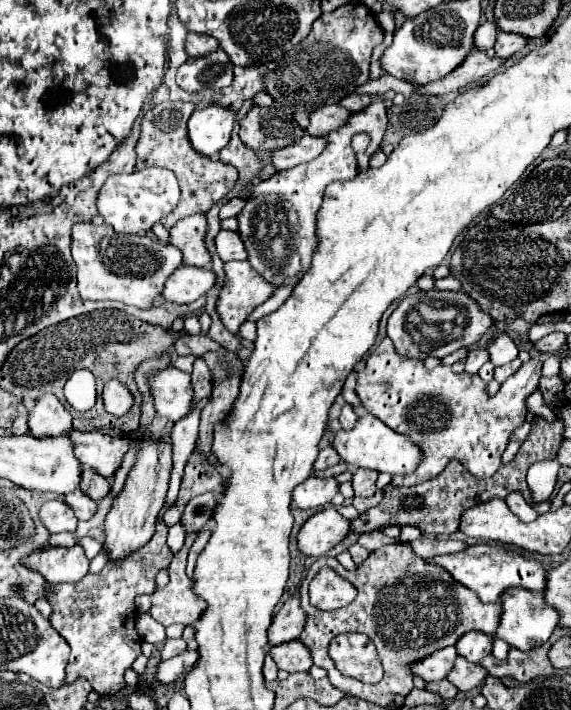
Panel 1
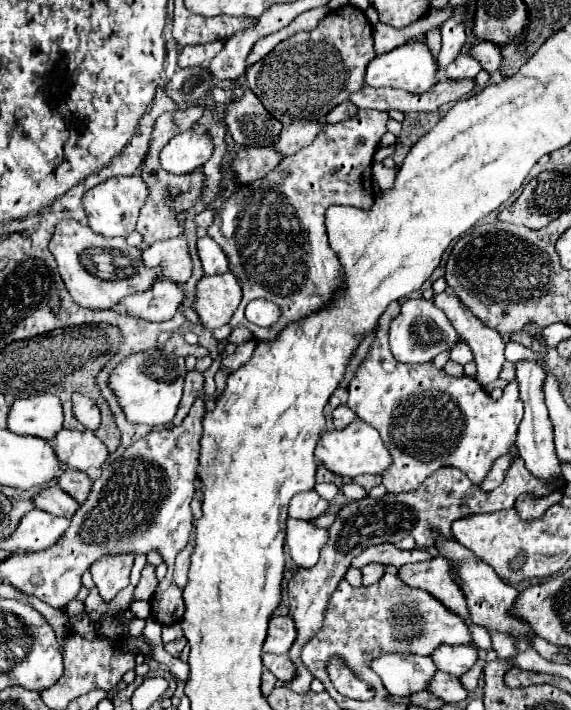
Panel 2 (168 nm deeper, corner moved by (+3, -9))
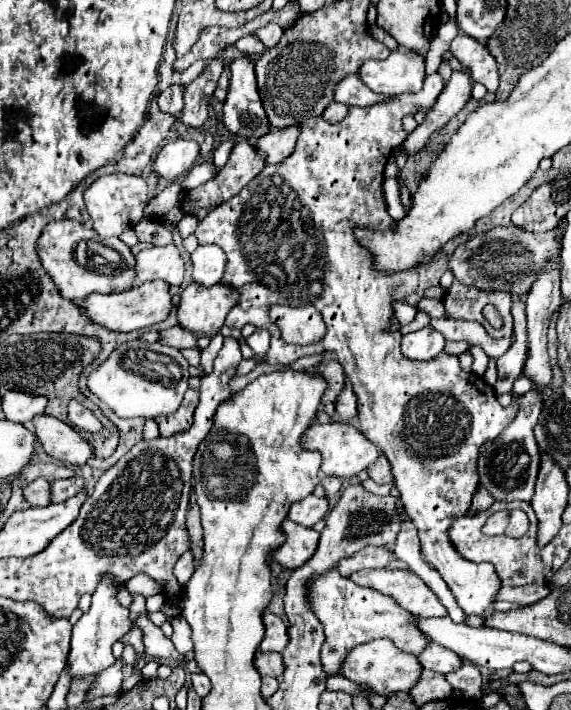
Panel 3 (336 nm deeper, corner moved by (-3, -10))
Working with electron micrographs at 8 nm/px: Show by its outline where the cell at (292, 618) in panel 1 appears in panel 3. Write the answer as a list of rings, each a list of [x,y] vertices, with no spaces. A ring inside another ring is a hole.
[[[264,612],[264,640],[260,642],[262,652],[282,652],[288,644],[288,628],[286,624],[272,612]]]

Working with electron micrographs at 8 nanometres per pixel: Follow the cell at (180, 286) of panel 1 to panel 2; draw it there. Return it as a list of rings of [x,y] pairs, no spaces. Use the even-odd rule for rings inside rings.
[[[160,279],[150,291],[128,295],[122,299],[126,311],[148,321],[168,321],[184,305],[184,289],[172,279]]]

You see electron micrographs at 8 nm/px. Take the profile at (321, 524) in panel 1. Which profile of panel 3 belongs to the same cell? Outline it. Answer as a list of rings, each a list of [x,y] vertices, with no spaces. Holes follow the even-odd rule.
[[[288,518],[280,528],[286,534],[286,540],[278,550],[272,552],[272,560],[284,568],[298,568],[314,554],[320,534],[314,528],[300,526]]]

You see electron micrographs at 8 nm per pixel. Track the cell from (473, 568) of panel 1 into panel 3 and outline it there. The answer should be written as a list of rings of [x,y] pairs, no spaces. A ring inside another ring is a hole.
[[[362,570],[350,574],[350,580],[374,588],[386,596],[392,596],[402,608],[412,614],[430,618],[430,616],[446,616],[446,608],[440,604],[438,596],[418,578],[412,570]]]

